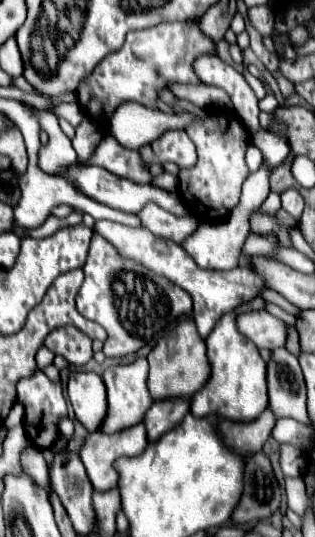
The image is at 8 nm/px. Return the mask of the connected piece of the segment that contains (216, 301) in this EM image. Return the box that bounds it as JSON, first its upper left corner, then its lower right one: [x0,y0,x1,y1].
[93,221,267,339]

